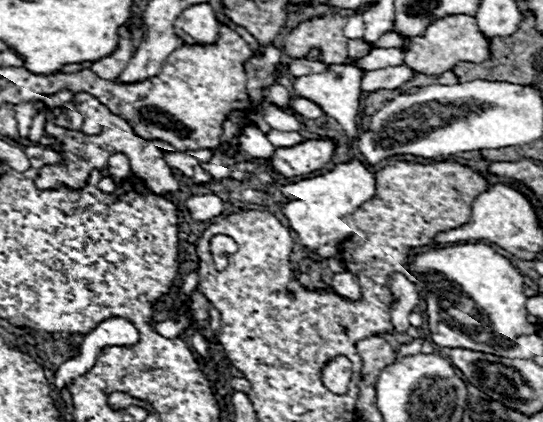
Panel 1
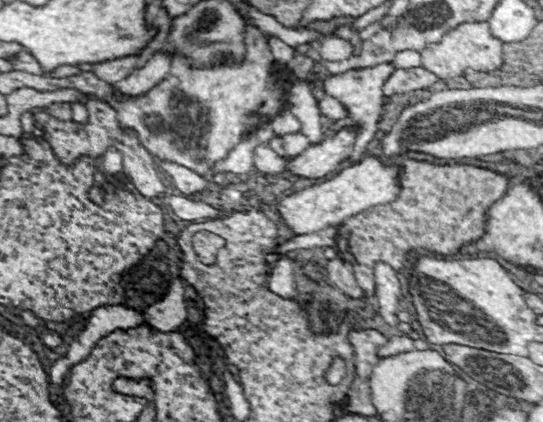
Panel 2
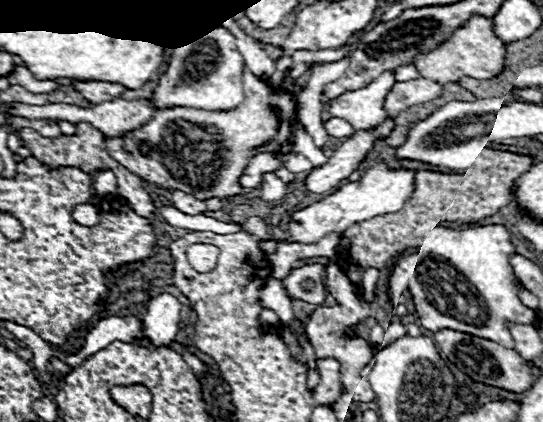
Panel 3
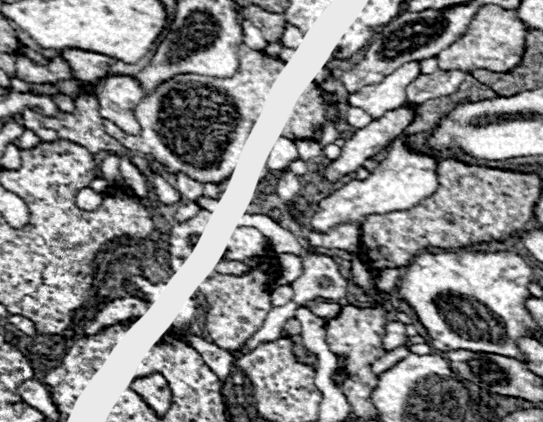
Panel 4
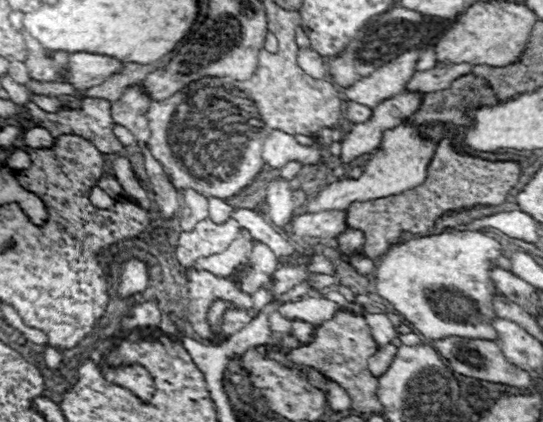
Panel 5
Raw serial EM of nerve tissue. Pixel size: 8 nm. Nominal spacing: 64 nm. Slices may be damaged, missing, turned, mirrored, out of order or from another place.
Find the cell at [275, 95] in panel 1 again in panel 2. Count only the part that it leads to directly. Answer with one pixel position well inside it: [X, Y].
[300, 101]

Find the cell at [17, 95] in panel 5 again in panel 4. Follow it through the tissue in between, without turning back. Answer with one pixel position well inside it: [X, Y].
[0, 77]

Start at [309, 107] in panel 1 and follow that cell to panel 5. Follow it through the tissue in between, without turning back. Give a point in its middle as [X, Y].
[356, 113]

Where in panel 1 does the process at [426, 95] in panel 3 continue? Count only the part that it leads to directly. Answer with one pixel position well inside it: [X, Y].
[392, 77]

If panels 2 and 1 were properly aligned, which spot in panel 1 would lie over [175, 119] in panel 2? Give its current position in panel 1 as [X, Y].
[167, 111]

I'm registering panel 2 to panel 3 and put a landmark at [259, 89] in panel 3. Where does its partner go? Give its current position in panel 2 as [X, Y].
[268, 55]

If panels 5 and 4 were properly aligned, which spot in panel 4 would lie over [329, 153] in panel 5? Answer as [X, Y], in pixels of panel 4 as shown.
[332, 160]

